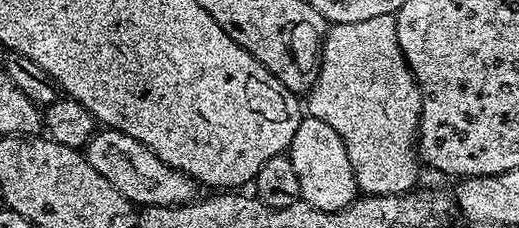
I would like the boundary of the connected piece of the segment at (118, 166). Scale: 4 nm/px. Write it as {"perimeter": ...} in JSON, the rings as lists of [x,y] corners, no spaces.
{"perimeter":[[[98,131],[84,145],[83,154],[87,162],[91,162],[91,166],[95,166],[95,170],[99,170],[99,174],[103,174],[103,178],[107,178],[107,182],[111,182],[111,186],[115,186],[115,190],[119,190],[135,206],[178,208],[181,204],[194,203],[198,195],[199,188],[192,176],[165,164],[163,158],[143,146],[143,142],[122,132]]]}

